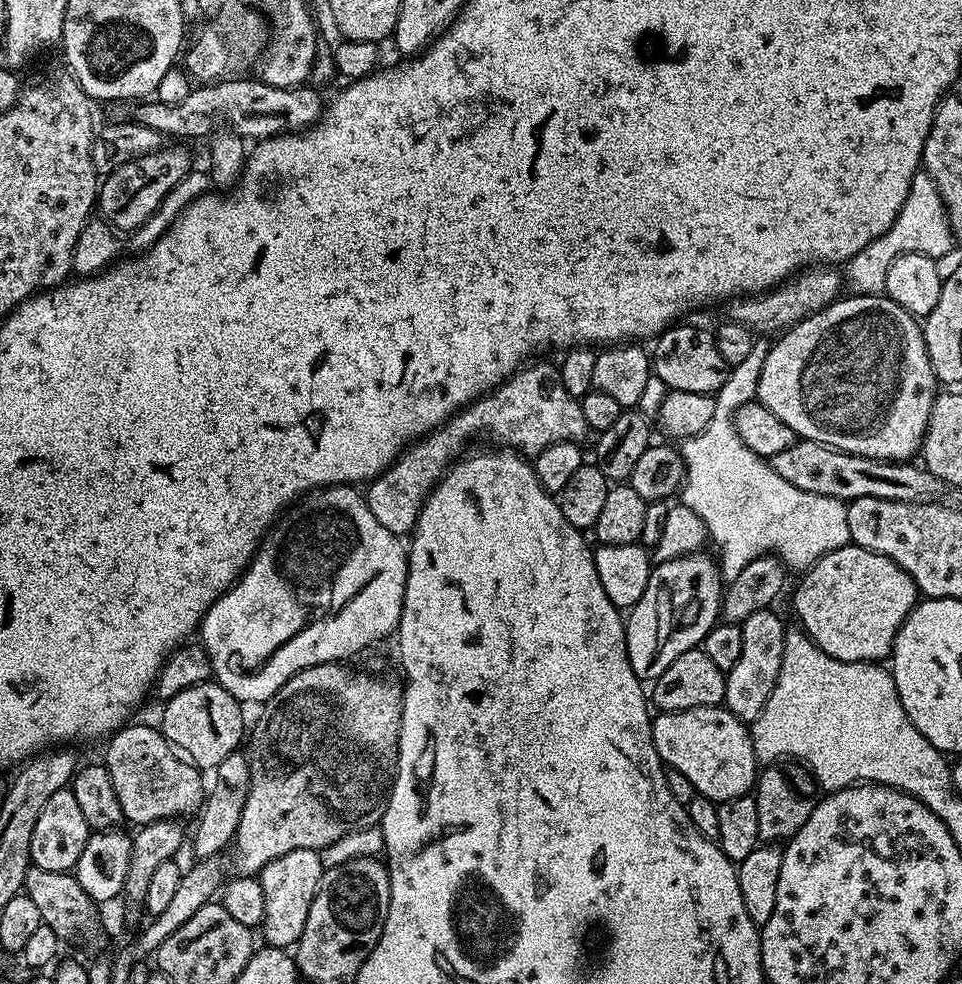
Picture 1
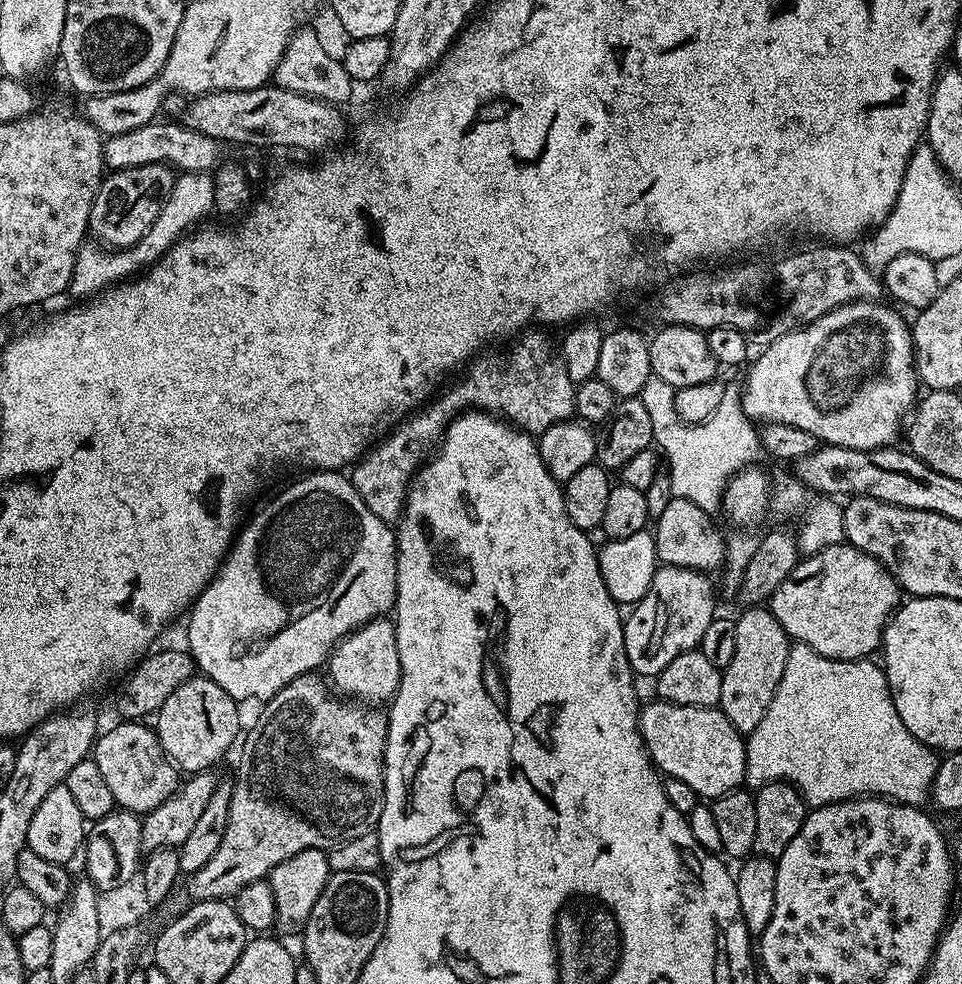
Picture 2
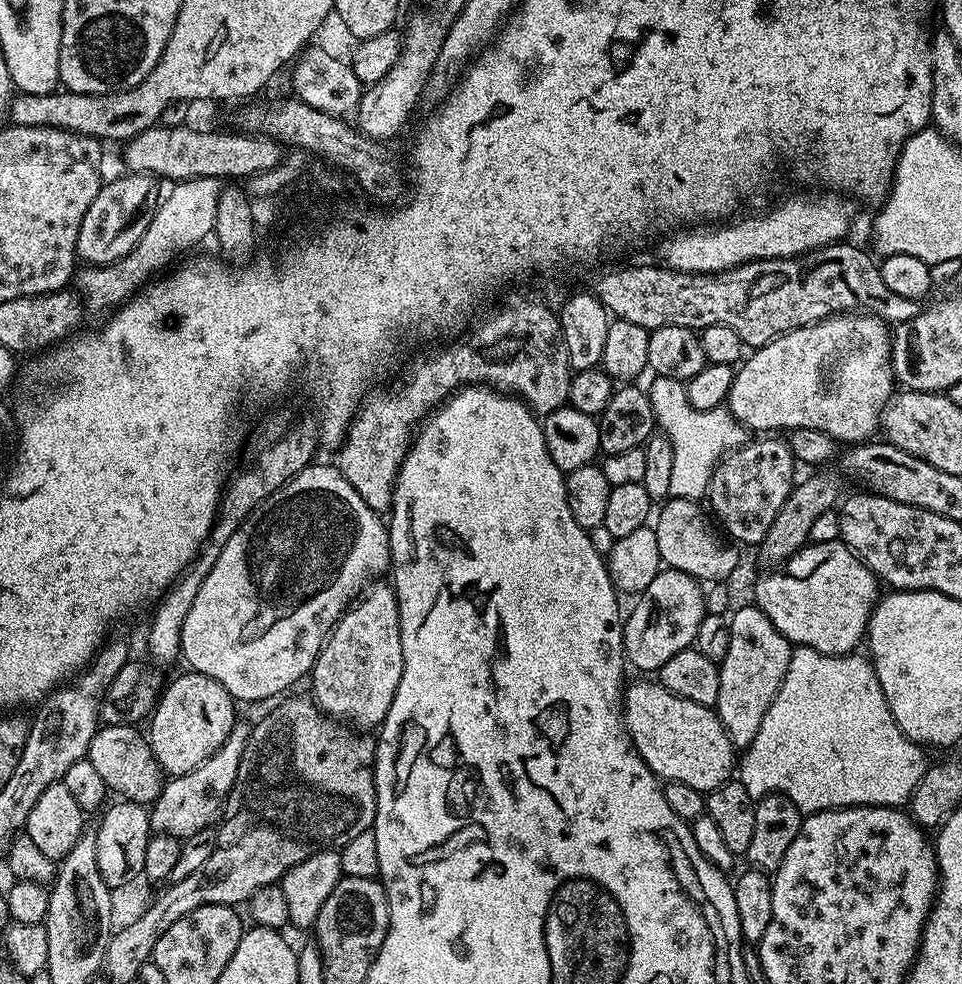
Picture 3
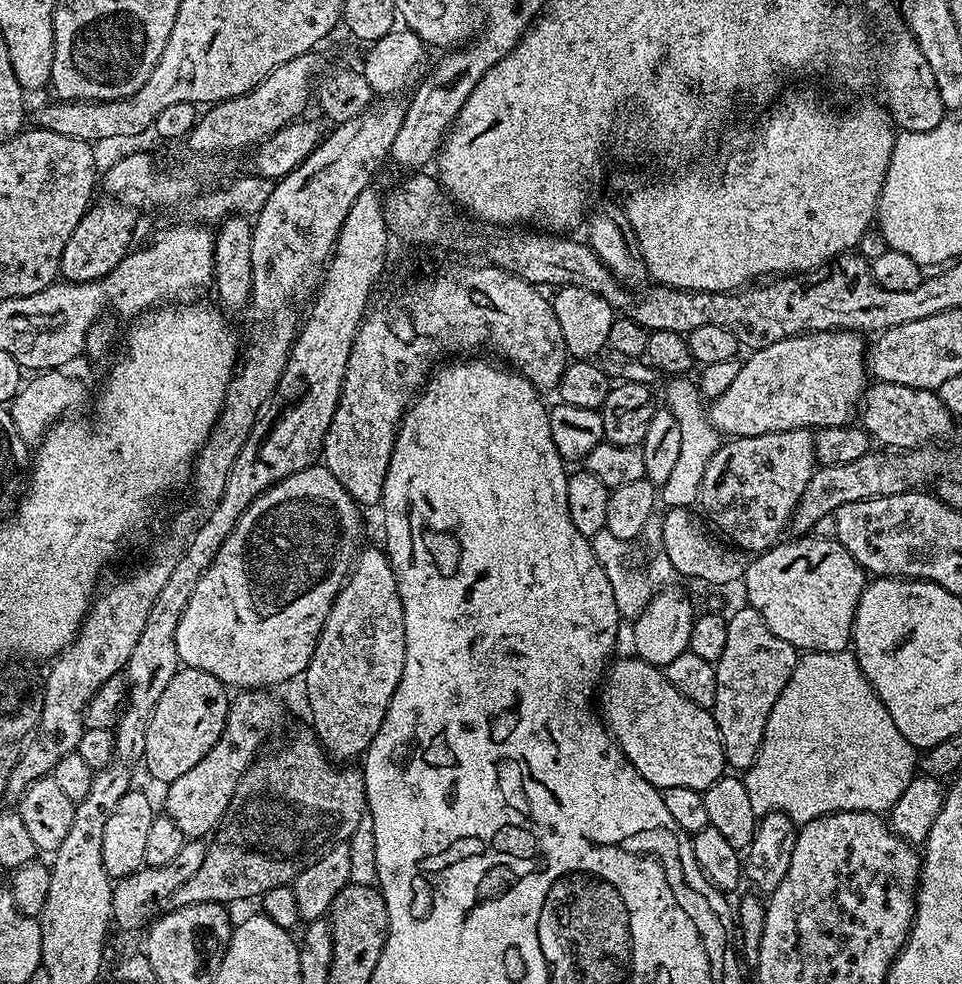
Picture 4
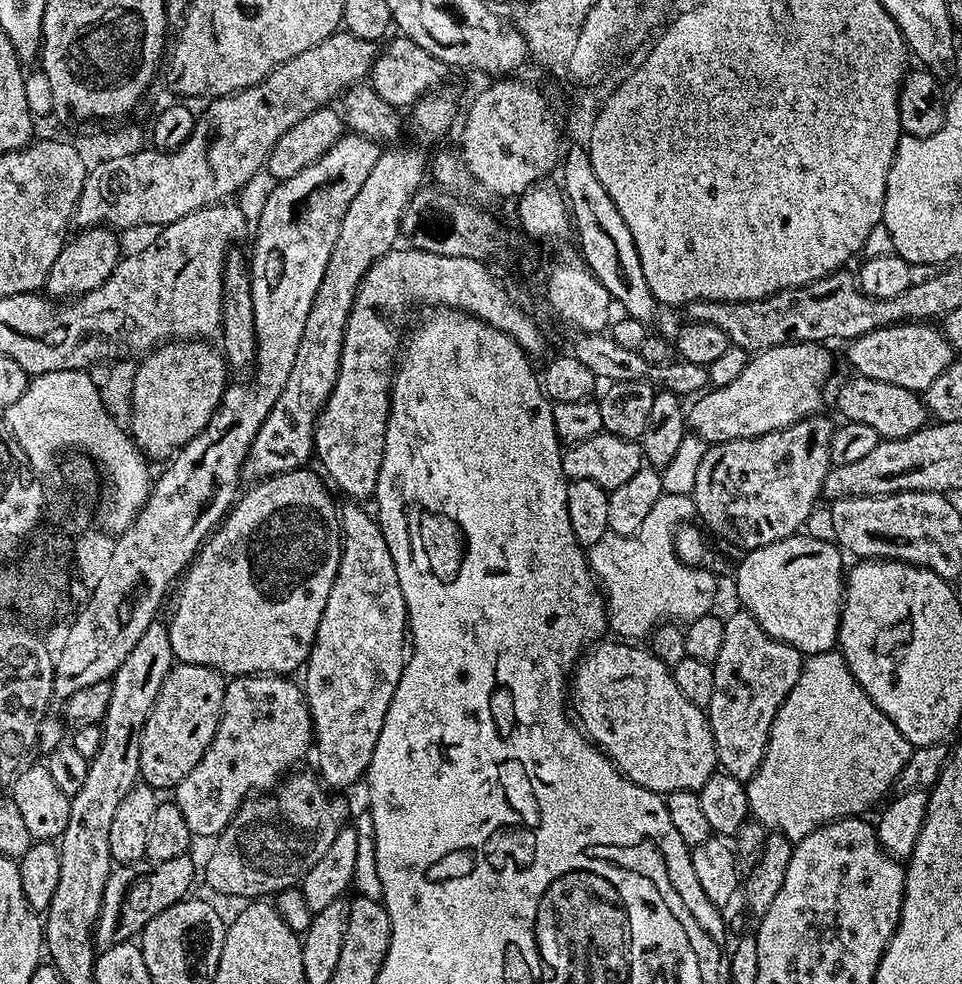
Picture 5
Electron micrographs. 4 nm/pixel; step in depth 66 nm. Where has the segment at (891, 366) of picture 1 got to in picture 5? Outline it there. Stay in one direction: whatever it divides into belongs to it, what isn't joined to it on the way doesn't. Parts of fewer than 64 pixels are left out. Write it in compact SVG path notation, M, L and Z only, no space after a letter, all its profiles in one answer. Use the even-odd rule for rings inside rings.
M809 342L807 344L783 344L755 353L734 382L713 387L697 395L691 401L692 409L689 407L686 412L687 427L701 440L714 445L727 440L741 440L770 434L774 430L785 428L799 420L805 420L808 416L817 415L823 409L820 407L824 404L824 383L827 382L828 375L832 372L832 356L824 348L827 347L823 343Z

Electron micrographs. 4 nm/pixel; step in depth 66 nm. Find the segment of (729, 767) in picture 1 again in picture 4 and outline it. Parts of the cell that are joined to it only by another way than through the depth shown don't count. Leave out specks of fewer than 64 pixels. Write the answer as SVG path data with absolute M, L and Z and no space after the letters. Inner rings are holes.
M639 658L631 659L613 659L606 669L598 692L598 708L601 708L599 711L608 731L617 746L626 754L634 770L638 770L638 774L642 774L646 782L661 790L670 786L690 786L690 790L703 792L726 772L722 738L718 734L718 726L711 711L690 702L690 698L682 698L682 694L678 694L678 690L670 686L657 665L647 664Z

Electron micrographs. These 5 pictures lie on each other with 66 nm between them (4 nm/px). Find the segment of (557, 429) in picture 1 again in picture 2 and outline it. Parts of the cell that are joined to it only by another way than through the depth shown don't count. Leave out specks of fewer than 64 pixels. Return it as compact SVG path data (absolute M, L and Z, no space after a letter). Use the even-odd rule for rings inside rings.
M525 331L509 343L513 344L505 352L485 351L477 355L467 365L468 373L461 378L460 384L450 385L427 406L405 416L391 429L393 432L384 441L381 439L373 443L351 465L352 485L362 502L366 502L366 510L370 510L370 514L385 522L399 521L413 476L420 471L424 461L437 447L444 435L444 429L452 423L457 413L469 406L499 416L501 420L507 420L509 424L522 428L529 434L542 433L559 420L573 419L576 411L576 385L570 374L566 374L564 353L557 341L555 344L544 332L547 331Z

